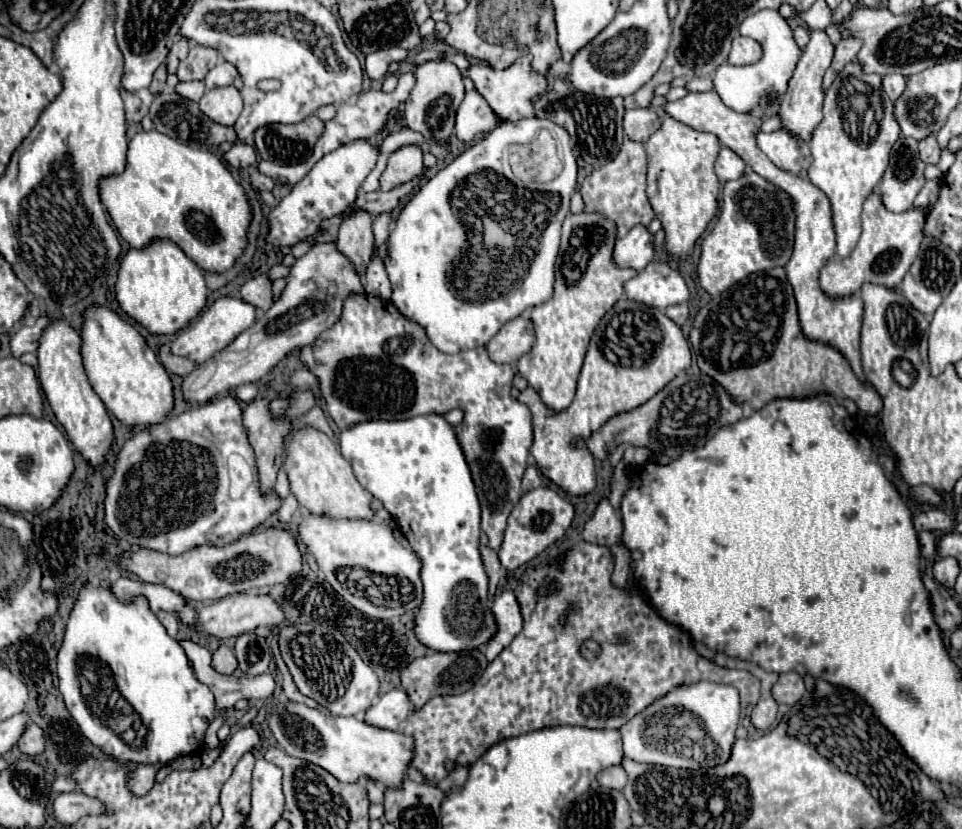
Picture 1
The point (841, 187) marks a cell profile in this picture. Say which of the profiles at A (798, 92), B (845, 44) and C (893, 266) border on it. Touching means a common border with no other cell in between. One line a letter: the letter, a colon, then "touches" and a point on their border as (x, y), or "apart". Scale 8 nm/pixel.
A: touches (821, 119)
B: touches (839, 73)
C: touches (860, 227)

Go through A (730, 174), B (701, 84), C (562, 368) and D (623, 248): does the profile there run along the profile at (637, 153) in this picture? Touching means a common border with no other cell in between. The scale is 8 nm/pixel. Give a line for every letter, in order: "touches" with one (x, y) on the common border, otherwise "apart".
A: apart
B: apart
C: touches (605, 218)
D: touches (631, 228)

